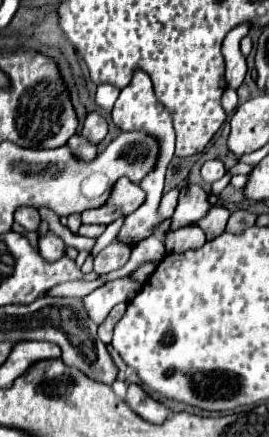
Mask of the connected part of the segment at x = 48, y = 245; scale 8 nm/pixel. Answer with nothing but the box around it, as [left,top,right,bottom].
[39,231,65,263]

